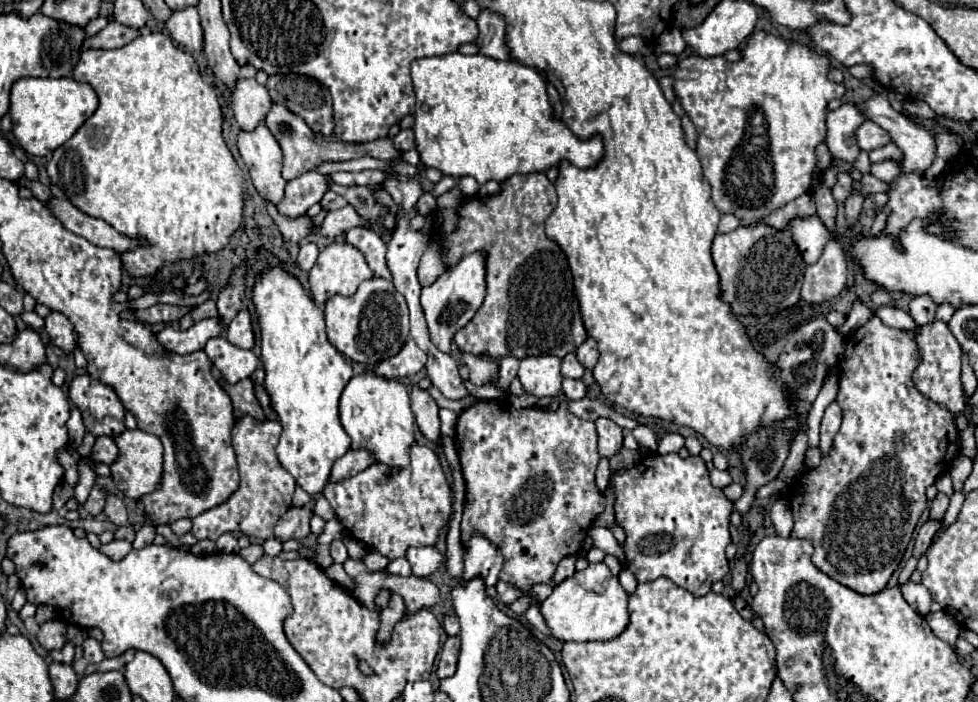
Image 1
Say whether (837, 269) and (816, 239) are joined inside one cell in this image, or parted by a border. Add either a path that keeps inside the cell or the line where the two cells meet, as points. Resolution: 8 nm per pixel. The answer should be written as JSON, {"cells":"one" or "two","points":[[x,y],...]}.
{"cells":"two","points":[[806,265],[816,264],[829,242],[836,240],[844,244]]}

